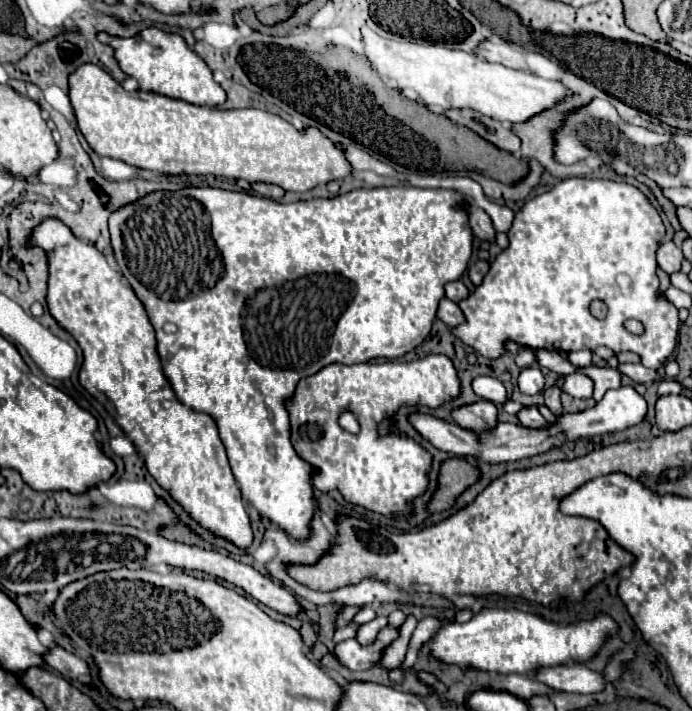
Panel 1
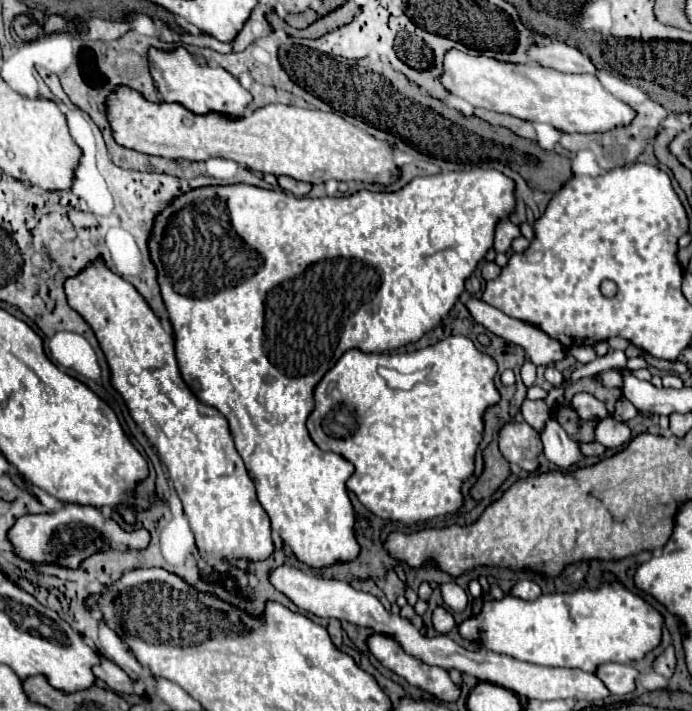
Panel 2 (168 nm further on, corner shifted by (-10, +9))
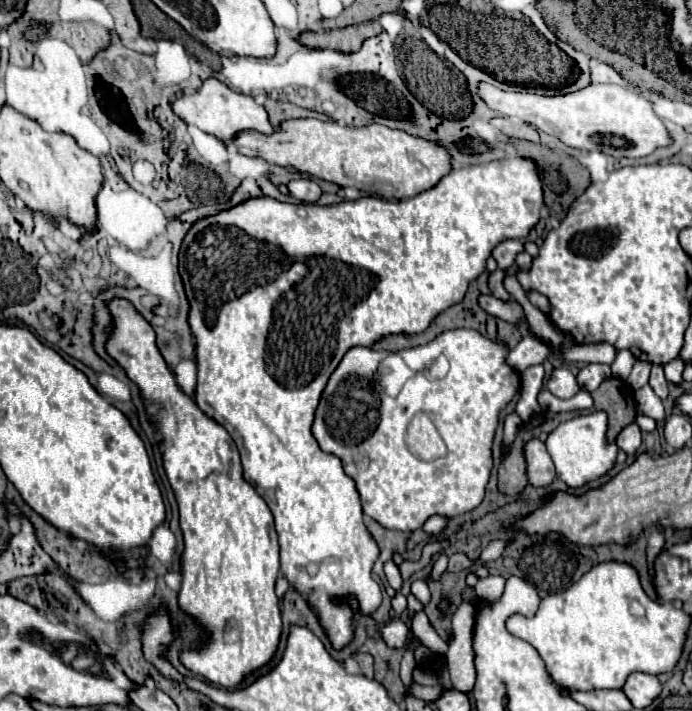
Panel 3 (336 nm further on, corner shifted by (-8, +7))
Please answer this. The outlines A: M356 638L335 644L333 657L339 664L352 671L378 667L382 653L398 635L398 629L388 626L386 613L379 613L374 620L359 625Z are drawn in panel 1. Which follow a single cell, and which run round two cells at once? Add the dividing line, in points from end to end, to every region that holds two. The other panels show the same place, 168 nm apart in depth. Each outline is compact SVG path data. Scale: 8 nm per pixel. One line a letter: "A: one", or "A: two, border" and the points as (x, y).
A: two, border (387, 626), (377, 634), (374, 640), (366, 645), (362, 645), (355, 639)

